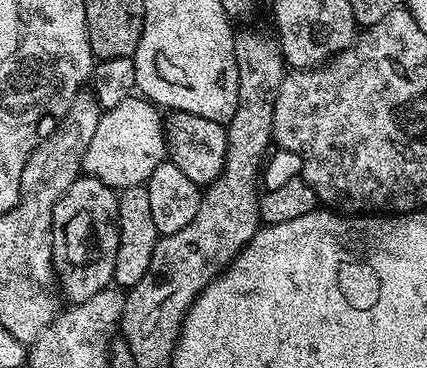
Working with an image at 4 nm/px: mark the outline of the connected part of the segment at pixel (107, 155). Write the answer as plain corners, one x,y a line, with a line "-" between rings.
132,94
125,102
106,109
100,115
93,140
85,151
82,171
116,190
146,185
153,170
169,156
163,122
160,109
139,94

